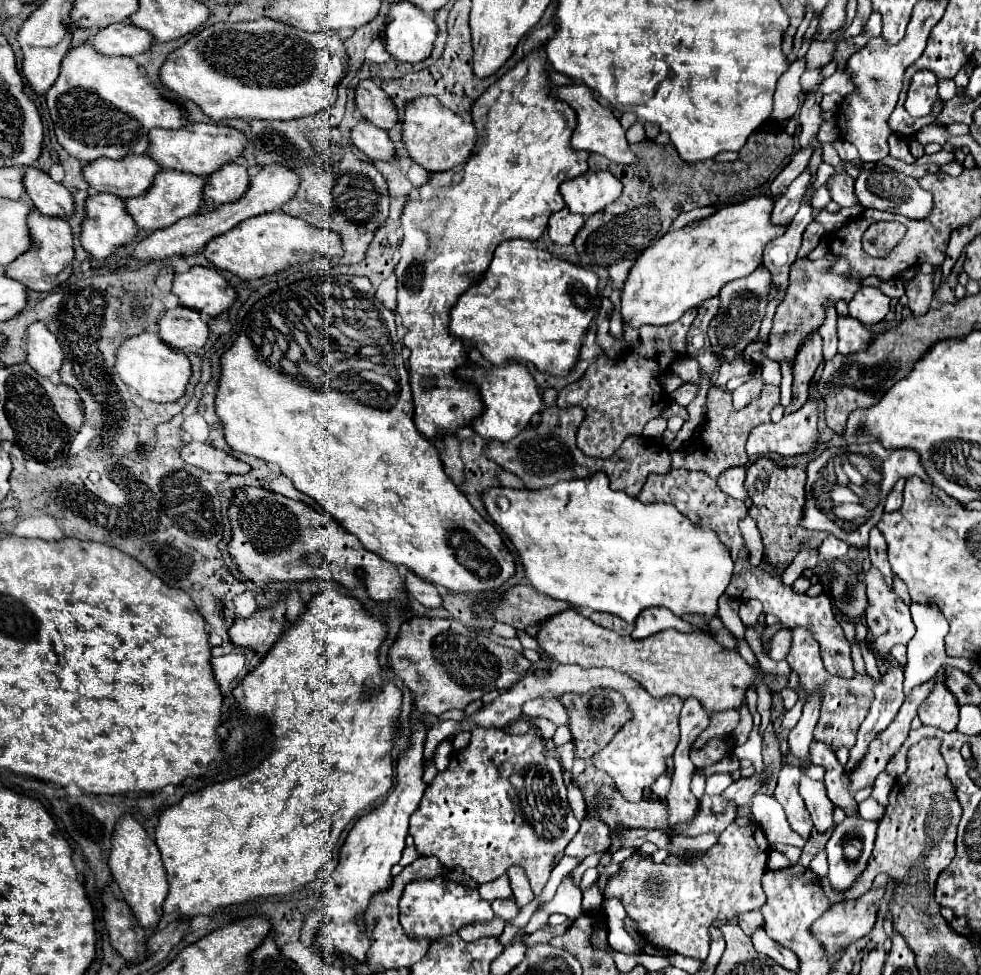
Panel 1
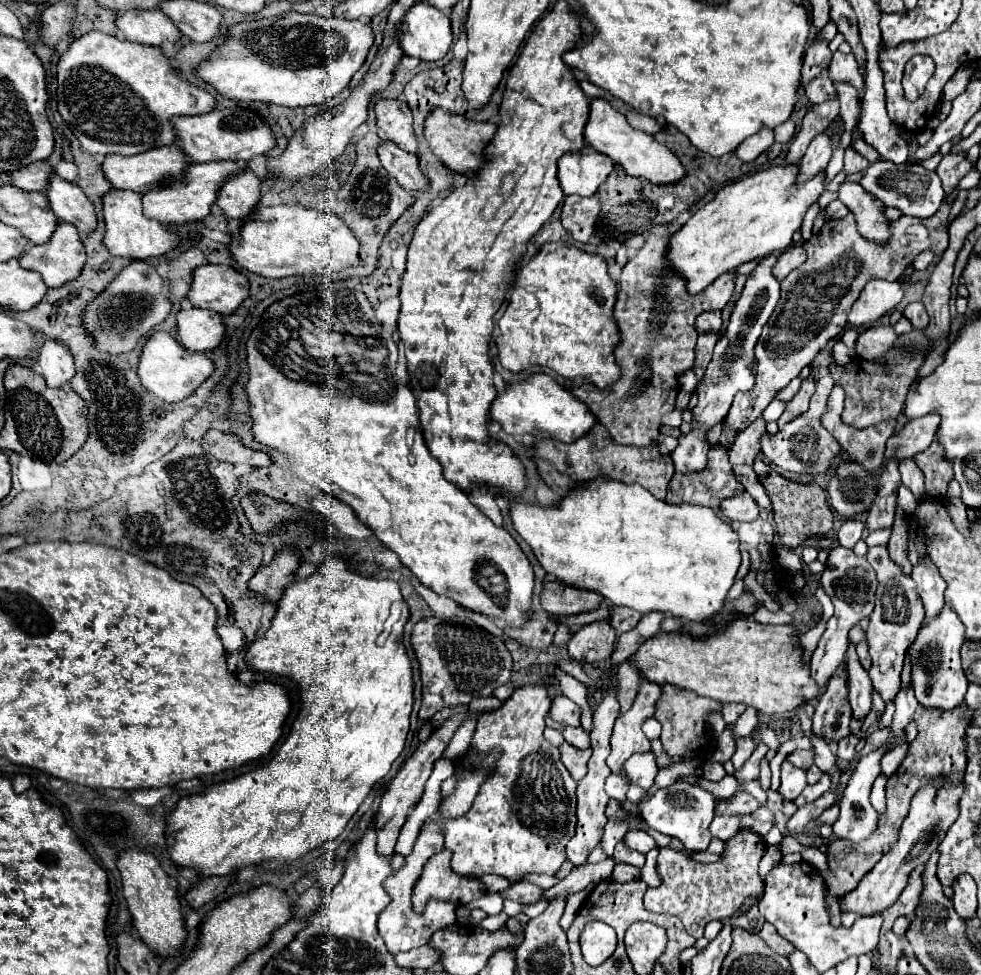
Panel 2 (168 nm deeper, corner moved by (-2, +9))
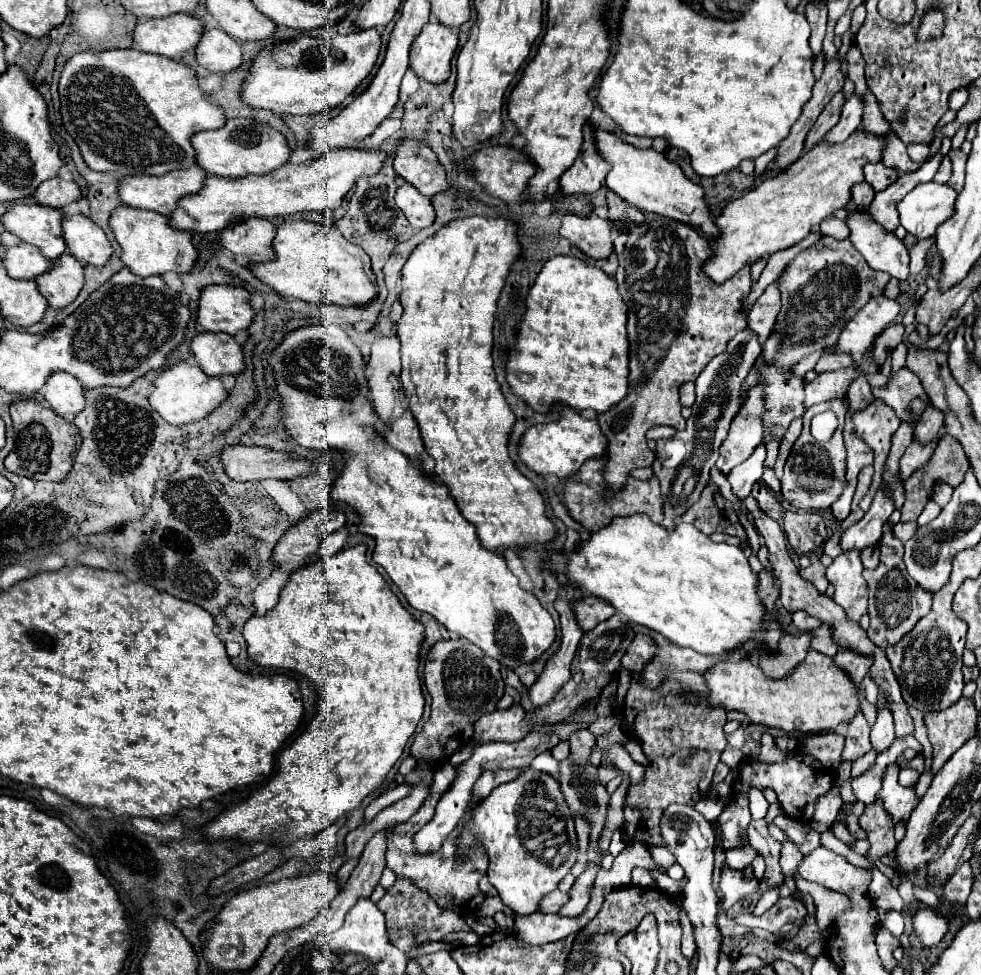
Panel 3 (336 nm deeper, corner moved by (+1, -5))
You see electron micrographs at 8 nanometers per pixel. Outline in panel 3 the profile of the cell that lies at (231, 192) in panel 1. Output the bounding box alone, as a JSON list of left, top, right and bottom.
[220,218,276,264]

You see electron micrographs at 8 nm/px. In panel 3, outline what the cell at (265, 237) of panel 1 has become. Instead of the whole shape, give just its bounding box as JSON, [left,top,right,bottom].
[250,222,378,306]

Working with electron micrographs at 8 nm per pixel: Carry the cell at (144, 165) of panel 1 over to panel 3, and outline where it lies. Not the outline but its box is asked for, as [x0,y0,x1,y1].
[120,166,206,216]

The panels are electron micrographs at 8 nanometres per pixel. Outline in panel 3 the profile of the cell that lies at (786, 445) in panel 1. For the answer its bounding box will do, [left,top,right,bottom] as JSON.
[782,400,846,510]

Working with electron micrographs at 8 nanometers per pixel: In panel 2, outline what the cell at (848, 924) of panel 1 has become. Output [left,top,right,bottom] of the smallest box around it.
[839,778,963,916]

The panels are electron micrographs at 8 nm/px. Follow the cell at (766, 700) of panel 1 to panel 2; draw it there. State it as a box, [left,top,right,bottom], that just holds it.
[759,759,771,790]

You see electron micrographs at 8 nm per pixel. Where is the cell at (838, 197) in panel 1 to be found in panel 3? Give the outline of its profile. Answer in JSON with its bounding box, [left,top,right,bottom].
[846,212,908,282]

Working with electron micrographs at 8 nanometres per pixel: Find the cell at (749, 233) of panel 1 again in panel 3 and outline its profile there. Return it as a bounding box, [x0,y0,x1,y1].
[704,126,886,284]

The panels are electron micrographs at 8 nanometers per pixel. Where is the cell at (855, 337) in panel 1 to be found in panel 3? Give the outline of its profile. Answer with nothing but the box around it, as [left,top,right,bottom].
[874,368,926,422]

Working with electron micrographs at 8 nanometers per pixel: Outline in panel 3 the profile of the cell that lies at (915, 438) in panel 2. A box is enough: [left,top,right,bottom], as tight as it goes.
[914,406,944,444]

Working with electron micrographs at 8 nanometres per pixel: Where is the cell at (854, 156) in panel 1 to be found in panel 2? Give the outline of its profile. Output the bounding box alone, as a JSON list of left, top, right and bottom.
[845,146,869,174]

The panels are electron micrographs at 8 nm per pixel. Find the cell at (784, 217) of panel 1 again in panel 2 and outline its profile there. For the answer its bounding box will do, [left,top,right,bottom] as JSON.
[797,128,831,184]

